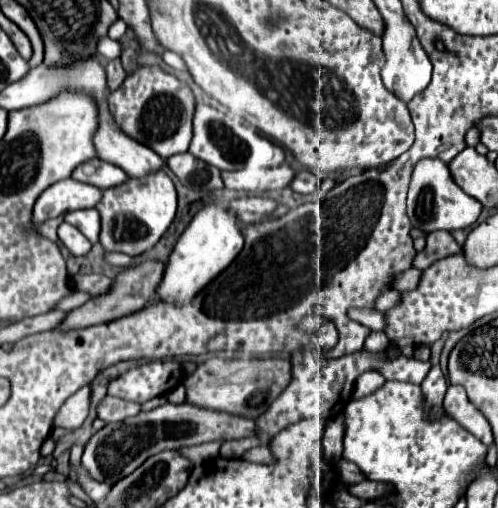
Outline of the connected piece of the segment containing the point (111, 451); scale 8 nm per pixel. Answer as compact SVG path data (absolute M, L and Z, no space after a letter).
M163 404L149 412L139 412L133 418L123 422L107 424L103 430L95 432L93 438L87 442L83 452L83 468L87 470L89 478L95 482L105 482L113 486L133 470L137 470L149 456L165 450L165 448L185 448L197 446L211 440L233 440L233 438L249 438L259 434L257 424L247 418L237 418L231 414L219 414L205 408L197 408L193 404Z

